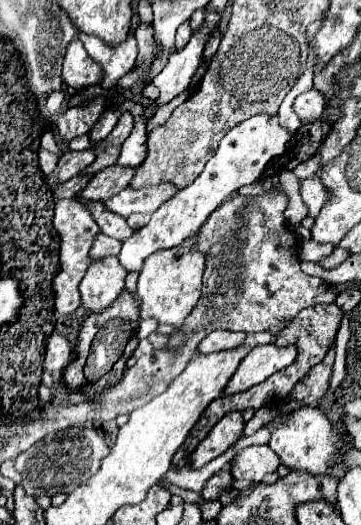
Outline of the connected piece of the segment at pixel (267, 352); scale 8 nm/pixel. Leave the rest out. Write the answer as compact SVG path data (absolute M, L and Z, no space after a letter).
M274 343L254 347L244 357L244 363L240 363L240 367L234 373L234 377L226 385L224 395L242 393L242 391L262 383L264 379L268 379L276 371L288 367L294 359L296 359L296 347L278 349Z

